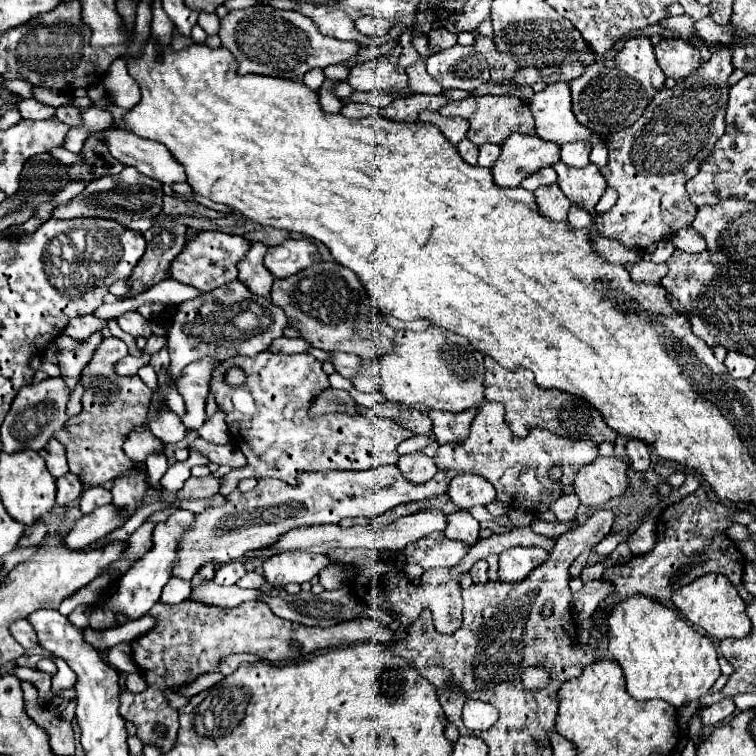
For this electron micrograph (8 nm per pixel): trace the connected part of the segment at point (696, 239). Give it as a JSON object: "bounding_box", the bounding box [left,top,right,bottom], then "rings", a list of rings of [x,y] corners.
{"bounding_box":[672,227,704,253],"rings":[[[692,227],[680,229],[672,237],[672,243],[674,243],[676,249],[682,249],[684,253],[700,253],[700,251],[704,251],[704,239],[700,235],[696,235],[696,231]]]}

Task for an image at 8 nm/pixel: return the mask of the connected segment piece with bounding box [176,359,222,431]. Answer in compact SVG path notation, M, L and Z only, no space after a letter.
M198 359L196 363L184 367L184 375L180 375L180 379L176 381L178 393L182 395L186 405L182 423L188 431L198 431L206 421L206 397L210 391L212 365L220 363L222 361L218 359Z

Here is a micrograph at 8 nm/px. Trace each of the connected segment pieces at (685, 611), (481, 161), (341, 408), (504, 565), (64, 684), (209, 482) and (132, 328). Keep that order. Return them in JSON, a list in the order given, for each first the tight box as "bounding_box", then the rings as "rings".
[{"bounding_box":[672,575,750,641],"rings":[[[704,575],[686,587],[680,587],[672,595],[676,611],[680,611],[692,625],[704,629],[710,637],[722,641],[726,637],[744,637],[750,631],[750,619],[746,617],[746,603],[738,595],[736,587],[724,575]]]},{"bounding_box":[478,143,500,167],"rings":[[[484,143],[478,147],[480,149],[480,155],[478,155],[478,165],[480,167],[492,167],[498,153],[500,153],[500,147],[496,147],[494,143]]]},{"bounding_box":[310,387,358,415],"rings":[[[328,387],[326,391],[320,391],[316,399],[312,399],[310,407],[312,415],[328,415],[328,413],[348,413],[348,415],[358,415],[358,405],[354,399],[350,401],[348,391],[338,391]]]},{"bounding_box":[498,547,546,583],"rings":[[[512,547],[500,553],[498,575],[502,581],[518,583],[526,579],[526,575],[544,561],[546,561],[544,551],[538,547]]]},{"bounding_box":[52,659,76,693],"rings":[[[54,659],[54,663],[58,665],[58,673],[52,679],[52,691],[58,693],[62,689],[74,687],[76,685],[76,673],[68,667],[68,663],[64,663],[64,659]]]},{"bounding_box":[176,475,220,499],"rings":[[[214,475],[208,477],[190,477],[184,487],[176,493],[178,499],[208,499],[220,491],[220,479]]]},{"bounding_box":[118,313,152,337],"rings":[[[124,313],[118,317],[118,325],[122,331],[130,333],[132,337],[150,337],[152,329],[150,329],[150,321],[146,321],[140,313]]]}]

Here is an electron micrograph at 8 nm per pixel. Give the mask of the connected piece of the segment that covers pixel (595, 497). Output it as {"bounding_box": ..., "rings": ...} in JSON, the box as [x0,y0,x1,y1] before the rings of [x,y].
{"bounding_box":[574,457,628,507],"rings":[[[596,457],[574,479],[574,493],[588,507],[602,507],[628,487],[628,467],[616,457]]]}

